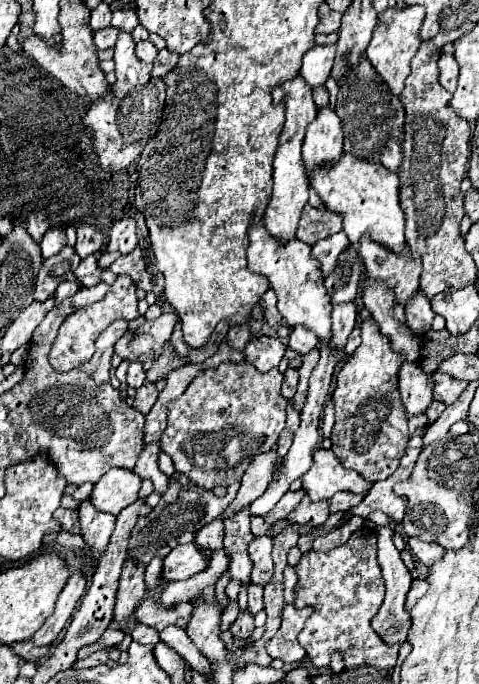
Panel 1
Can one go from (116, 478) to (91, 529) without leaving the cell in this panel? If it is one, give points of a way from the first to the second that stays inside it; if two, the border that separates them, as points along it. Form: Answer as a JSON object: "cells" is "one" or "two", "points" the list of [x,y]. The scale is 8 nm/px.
{"cells":"two","points":[[91,496],[92,504],[98,510],[100,510],[100,512],[113,514],[116,517]]}

